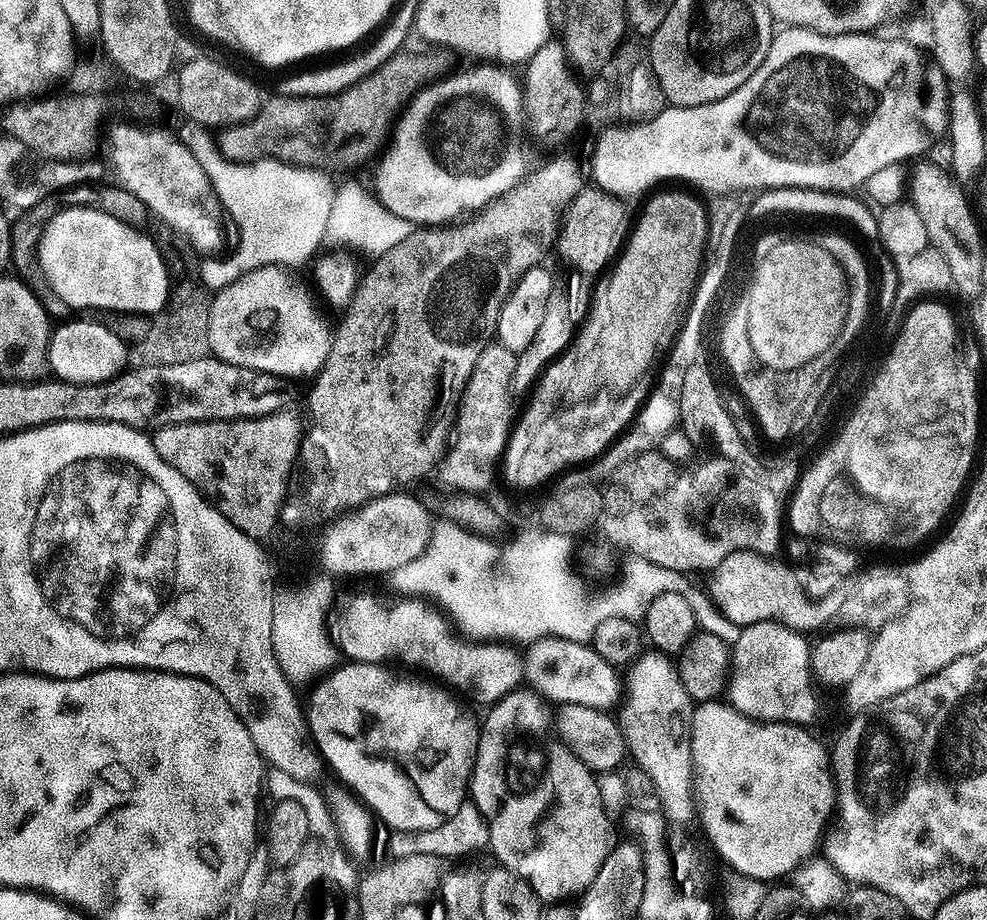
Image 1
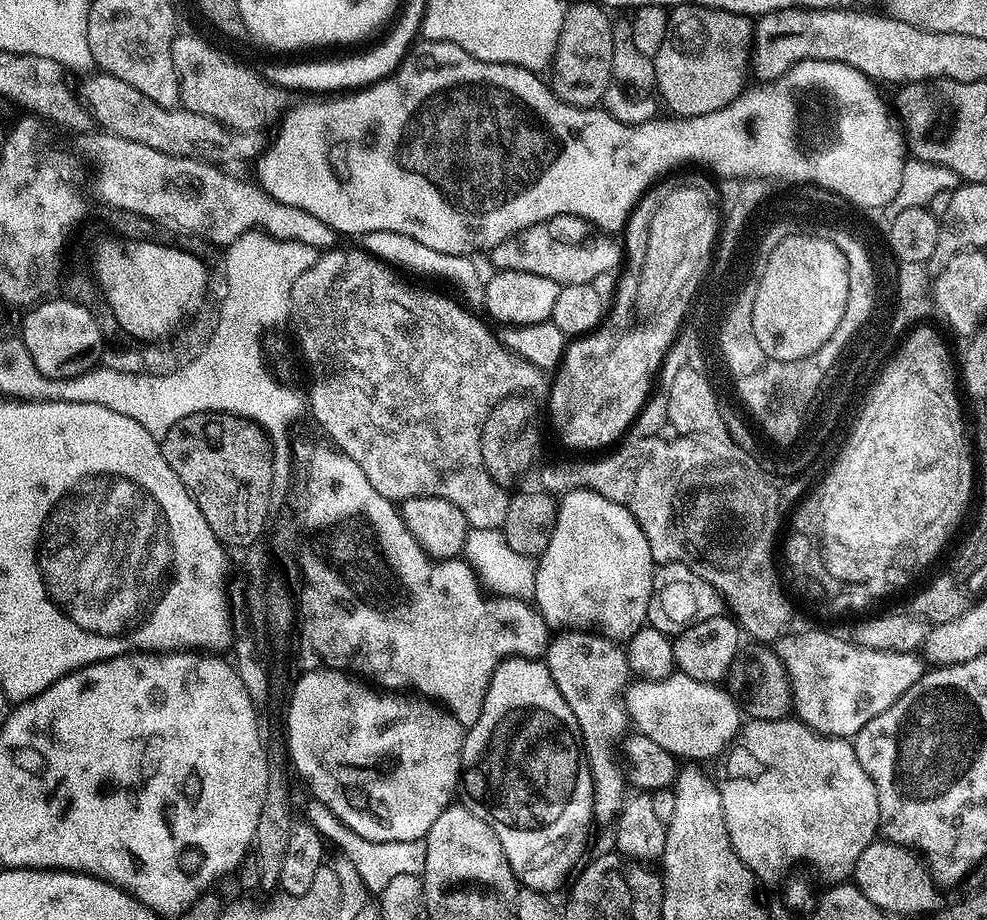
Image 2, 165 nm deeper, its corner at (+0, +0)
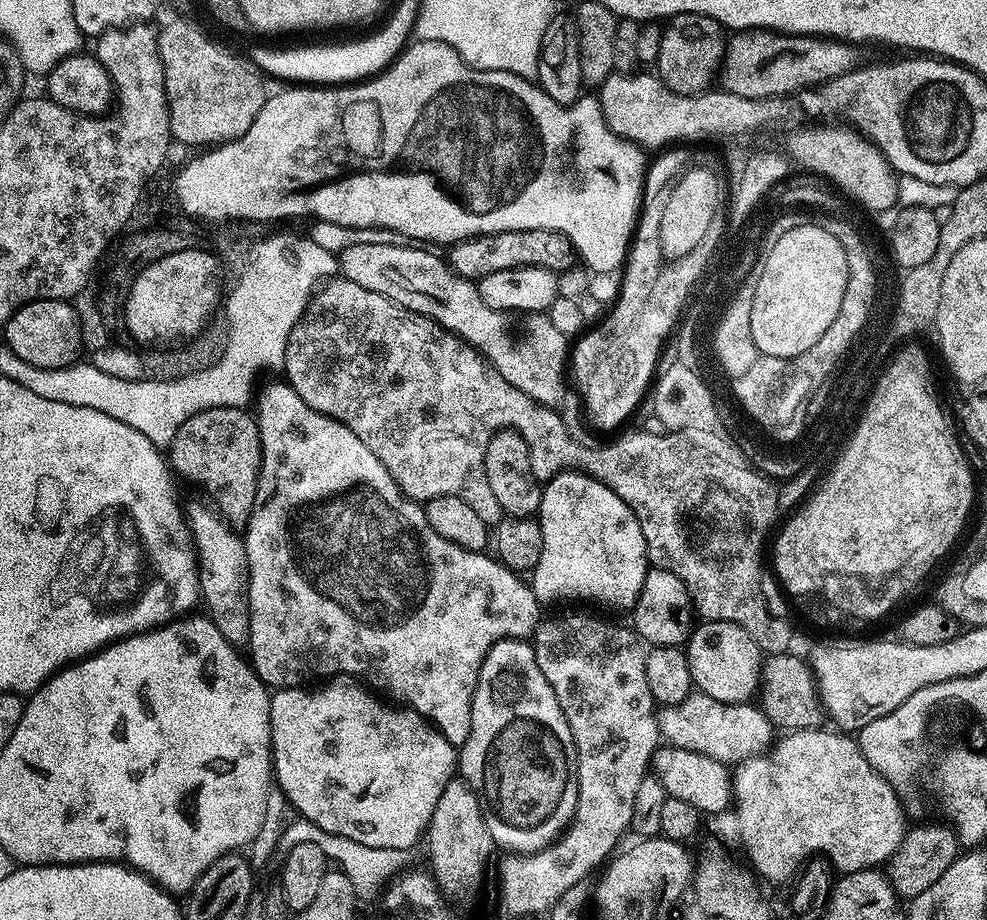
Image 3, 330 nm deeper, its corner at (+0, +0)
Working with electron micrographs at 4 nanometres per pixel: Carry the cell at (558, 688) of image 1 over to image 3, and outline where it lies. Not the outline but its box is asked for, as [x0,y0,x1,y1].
[659,690,774,766]

